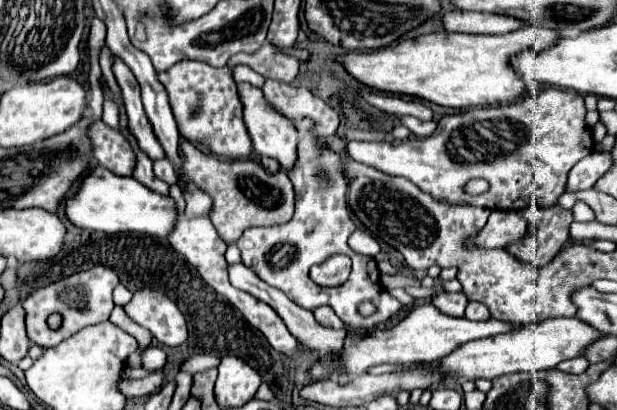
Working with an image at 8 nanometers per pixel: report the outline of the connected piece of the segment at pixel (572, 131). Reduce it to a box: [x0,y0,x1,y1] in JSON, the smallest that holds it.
[347,89,593,210]

